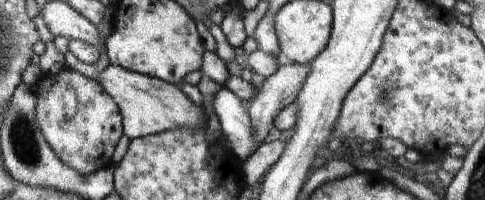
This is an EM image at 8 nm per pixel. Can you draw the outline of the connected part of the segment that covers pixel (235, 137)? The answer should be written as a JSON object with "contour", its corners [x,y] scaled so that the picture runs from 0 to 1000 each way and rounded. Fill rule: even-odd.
{"contour":[[[460,435],[439,495],[439,535],[470,730],[497,805],[507,805],[530,745],[530,685],[522,665],[511,555],[501,545],[497,490]]]}

